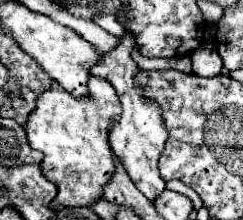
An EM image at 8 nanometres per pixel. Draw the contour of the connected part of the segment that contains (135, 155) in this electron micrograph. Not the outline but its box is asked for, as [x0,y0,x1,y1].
[91,29,167,201]

